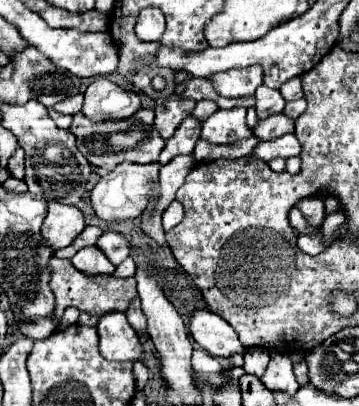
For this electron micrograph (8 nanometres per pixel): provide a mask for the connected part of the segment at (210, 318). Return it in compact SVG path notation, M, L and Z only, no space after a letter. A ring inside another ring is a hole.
M196 309L190 315L190 335L212 357L228 357L230 353L244 351L236 331L208 309Z

